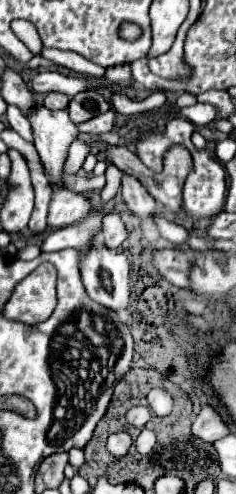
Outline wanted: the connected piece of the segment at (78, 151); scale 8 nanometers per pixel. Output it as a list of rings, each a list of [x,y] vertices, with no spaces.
[[[74,140],[74,142],[70,144],[68,158],[66,158],[66,162],[64,162],[64,172],[66,172],[66,174],[76,174],[76,172],[80,170],[80,166],[82,166],[84,158],[88,156],[88,152],[90,152],[90,146],[88,146],[86,142]]]

